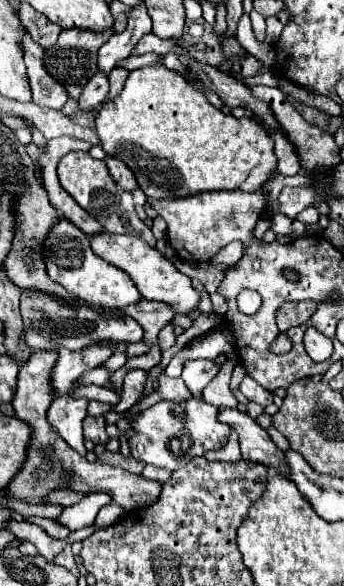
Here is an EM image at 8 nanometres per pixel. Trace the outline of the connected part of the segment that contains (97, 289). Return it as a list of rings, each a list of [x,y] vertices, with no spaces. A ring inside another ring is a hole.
[[[59,217],[59,221],[51,227],[51,235],[47,235],[47,243],[43,243],[43,249],[45,249],[43,253],[45,269],[51,281],[63,285],[79,299],[95,305],[107,305],[107,307],[119,307],[119,309],[135,301],[141,301],[139,291],[135,289],[131,277],[127,277],[123,269],[115,269],[115,265],[107,265],[107,261],[103,261],[101,257],[95,257],[89,245],[89,235],[77,229],[65,217]]]

